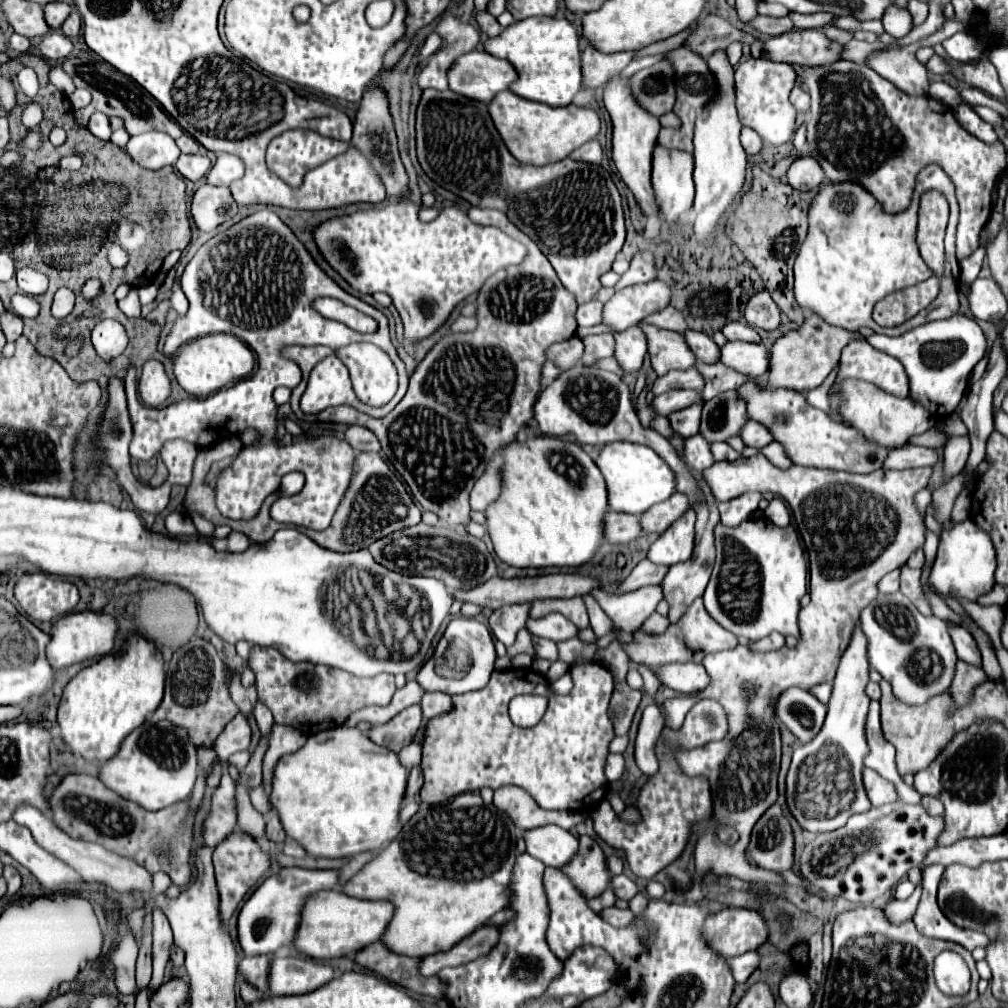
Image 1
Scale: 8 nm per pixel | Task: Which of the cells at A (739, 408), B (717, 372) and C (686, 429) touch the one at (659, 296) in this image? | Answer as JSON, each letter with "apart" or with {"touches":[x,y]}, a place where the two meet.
{"A":"apart","B":"apart","C":"apart"}

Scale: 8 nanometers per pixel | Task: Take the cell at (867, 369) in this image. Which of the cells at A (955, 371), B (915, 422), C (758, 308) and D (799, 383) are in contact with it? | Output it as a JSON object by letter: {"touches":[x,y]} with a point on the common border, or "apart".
{"A":{"touches":[894,358]},"B":{"touches":[862,380]},"C":"apart","D":{"touches":[844,349]}}

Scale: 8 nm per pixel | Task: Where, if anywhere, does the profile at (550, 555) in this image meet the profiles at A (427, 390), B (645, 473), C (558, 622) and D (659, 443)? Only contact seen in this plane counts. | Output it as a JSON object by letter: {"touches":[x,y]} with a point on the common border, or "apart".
{"A":{"touches":[506,445]},"B":{"touches":[604,481]},"C":"apart","D":{"touches":[565,438]}}

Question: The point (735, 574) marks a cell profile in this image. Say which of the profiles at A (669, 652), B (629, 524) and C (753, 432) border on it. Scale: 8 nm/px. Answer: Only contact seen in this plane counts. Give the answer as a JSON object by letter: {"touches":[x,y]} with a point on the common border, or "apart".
{"A":{"touches":[716,620]},"B":"apart","C":"apart"}

